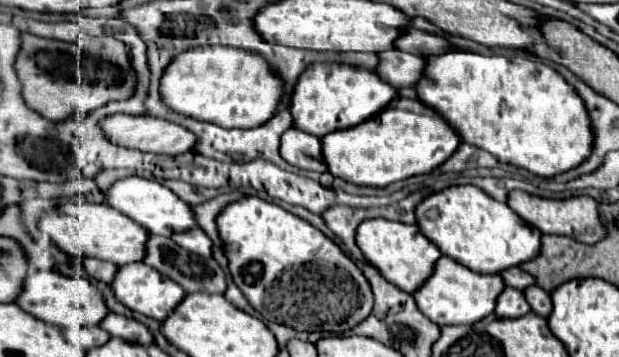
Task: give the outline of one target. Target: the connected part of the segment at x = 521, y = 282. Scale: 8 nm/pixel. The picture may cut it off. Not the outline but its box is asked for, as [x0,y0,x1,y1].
[501,267,535,291]

